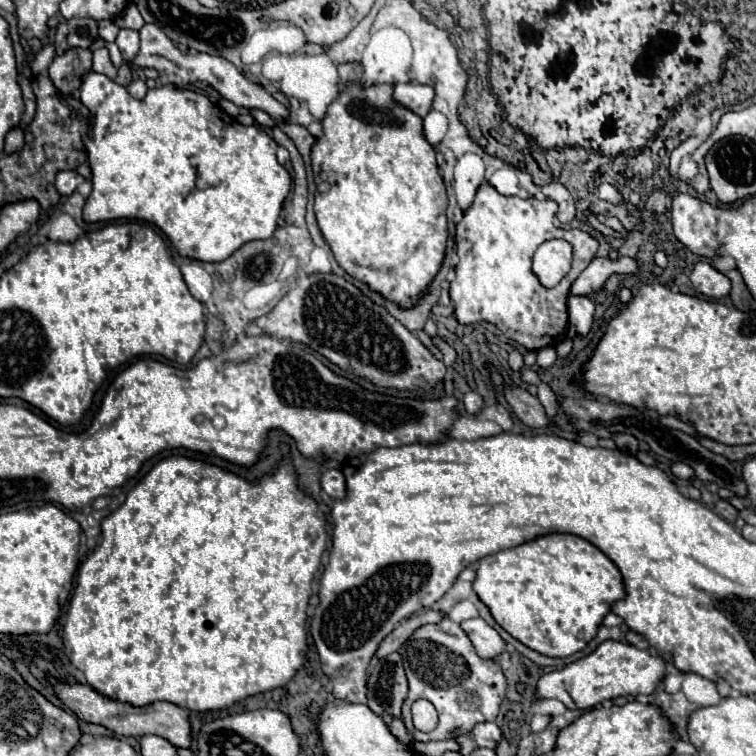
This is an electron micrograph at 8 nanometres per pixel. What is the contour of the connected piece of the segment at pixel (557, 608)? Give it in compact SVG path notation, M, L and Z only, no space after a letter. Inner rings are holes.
M547 533L479 559L473 591L511 637L547 657L581 651L595 637L609 607L625 597L613 561L593 543L569 533Z

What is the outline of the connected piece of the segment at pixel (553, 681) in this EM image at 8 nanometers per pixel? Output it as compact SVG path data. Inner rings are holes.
M603 641L591 655L569 663L563 669L545 673L537 681L535 701L557 699L567 709L591 709L603 701L619 695L651 695L655 685L663 679L667 661L649 649L635 649L621 641Z

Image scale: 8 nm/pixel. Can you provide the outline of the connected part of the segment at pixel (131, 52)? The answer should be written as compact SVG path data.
M119 29L115 43L117 43L123 59L131 61L139 51L139 33L133 31L133 29Z

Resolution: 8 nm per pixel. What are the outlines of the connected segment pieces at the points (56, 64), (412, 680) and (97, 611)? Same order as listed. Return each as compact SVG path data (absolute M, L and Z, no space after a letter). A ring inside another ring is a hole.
M69 49L63 55L55 57L49 67L49 77L55 87L69 95L79 89L81 75L91 69L91 51L89 49Z
M445 617L435 625L421 625L405 641L405 645L401 645L399 655L403 657L405 673L409 679L409 695L403 703L403 719L407 731L417 741L451 739L455 731L467 733L475 723L495 721L499 705L505 697L505 677L501 673L501 667L493 659L481 659L477 655L473 643L459 623ZM417 699L431 701L439 713L439 723L431 733L423 733L413 727L411 705Z
M169 457L169 459L163 459L159 461L141 481L139 485L127 495L125 503L113 511L111 515L107 515L103 521L101 521L101 543L97 545L97 549L85 559L85 563L79 567L77 571L77 587L71 595L71 603L69 603L69 609L67 609L67 615L65 615L65 625L63 625L63 645L65 645L65 655L67 659L71 661L73 667L77 667L83 675L85 675L85 681L87 685L91 685L93 689L97 689L97 693L101 693L103 697L109 697L113 701L121 701L121 703L127 703L127 705L137 705L137 707L145 707L145 705L151 705L155 701L169 701L173 705L179 705L183 709L191 709L191 711L217 711L217 709L227 709L231 707L233 703L239 703L251 695L257 695L257 693L265 693L265 691L271 691L271 689L277 689L277 687L283 687L287 685L293 675L297 673L297 669L303 665L303 659L305 659L305 653L307 653L307 635L305 635L305 609L309 605L309 597L311 597L311 581L313 581L313 573L319 569L321 565L321 553L325 551L325 541L327 541L327 533L325 533L325 519L323 515L317 511L317 503L313 499L309 499L307 495L303 495L299 489L297 489L297 479L295 479L295 473L293 473L293 465L289 463L289 459L279 467L279 471L275 475L267 475L263 477L261 481L257 483L247 483L245 479L233 475L233 473L227 473L219 467L213 467L213 465L207 465L207 463L201 463L201 461L195 461L195 459L187 459L187 457Z

